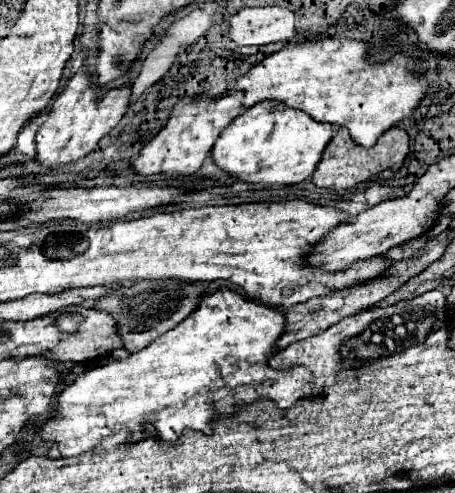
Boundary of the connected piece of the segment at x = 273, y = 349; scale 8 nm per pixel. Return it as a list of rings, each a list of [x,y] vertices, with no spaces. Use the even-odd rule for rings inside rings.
[[[216,290],[208,296],[202,298],[202,302],[198,304],[198,308],[186,318],[182,320],[182,324],[178,324],[174,330],[168,330],[166,334],[158,336],[154,342],[150,342],[146,348],[142,348],[140,352],[134,352],[128,360],[122,360],[122,362],[108,362],[104,366],[96,366],[84,374],[80,374],[70,386],[66,386],[60,394],[58,394],[58,400],[56,400],[56,410],[54,414],[44,422],[42,426],[42,432],[40,436],[44,440],[50,440],[50,442],[56,442],[58,448],[60,448],[60,456],[78,456],[78,454],[84,454],[84,452],[90,452],[94,450],[94,446],[98,446],[104,438],[120,432],[122,428],[128,428],[132,430],[130,432],[130,438],[132,442],[138,442],[138,440],[144,440],[146,438],[146,426],[154,426],[154,432],[156,436],[162,440],[162,442],[176,442],[182,434],[184,428],[192,428],[192,430],[202,430],[202,432],[208,432],[208,426],[212,422],[212,418],[216,414],[232,414],[234,412],[234,406],[236,404],[246,404],[246,402],[252,402],[256,398],[270,398],[274,400],[280,408],[290,408],[292,404],[296,404],[300,398],[305,397],[305,386],[312,381],[312,373],[304,366],[290,366],[290,368],[272,368],[268,364],[270,356],[276,356],[278,354],[278,340],[282,336],[286,328],[286,318],[282,312],[274,310],[274,308],[266,308],[264,304],[258,304],[256,300],[246,300],[242,298],[242,294],[234,292],[234,290]]]

